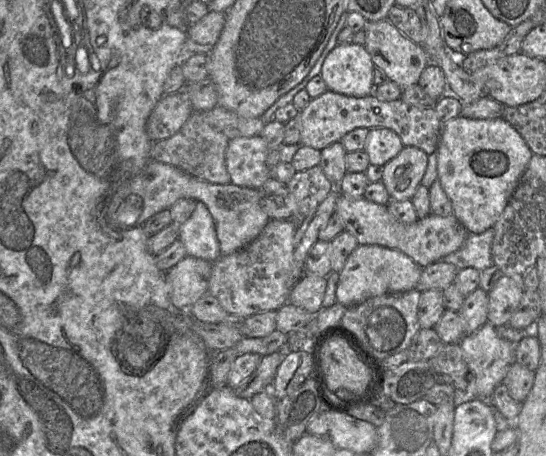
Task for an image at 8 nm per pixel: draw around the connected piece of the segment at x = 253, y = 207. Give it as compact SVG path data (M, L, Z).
M154 159L139 173L119 185L107 204L107 216L118 228L142 226L151 216L170 209L182 198L193 199L206 205L215 223L222 256L233 254L249 245L271 220L260 205L258 189L240 187L232 183L212 184Z

